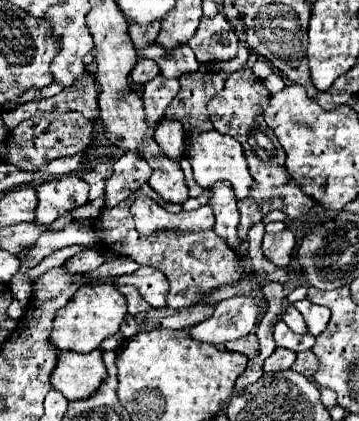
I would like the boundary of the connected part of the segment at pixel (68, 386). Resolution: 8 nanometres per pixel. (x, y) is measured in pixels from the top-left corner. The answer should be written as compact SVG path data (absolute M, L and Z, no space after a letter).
M100 350L88 354L60 352L56 360L56 370L52 370L52 386L68 400L84 400L92 396L106 378L106 366Z

